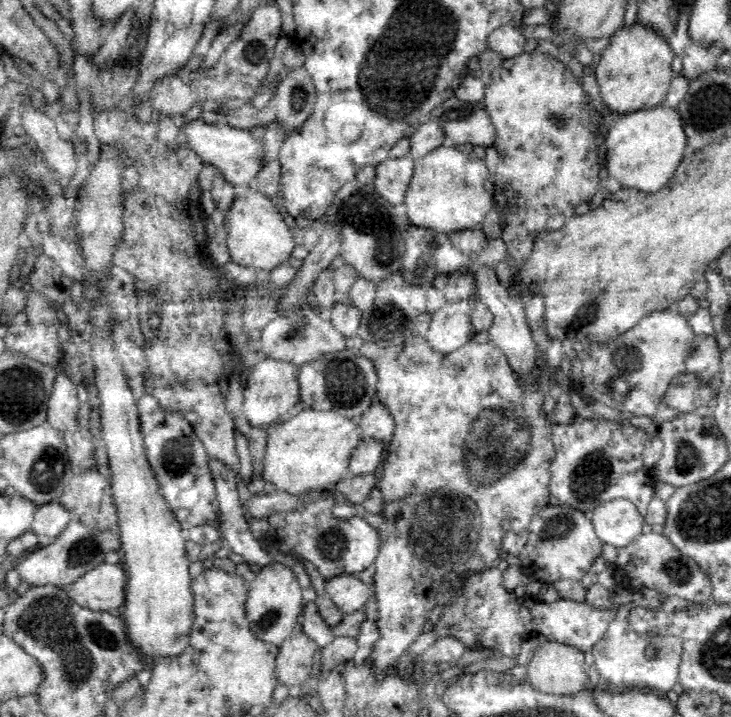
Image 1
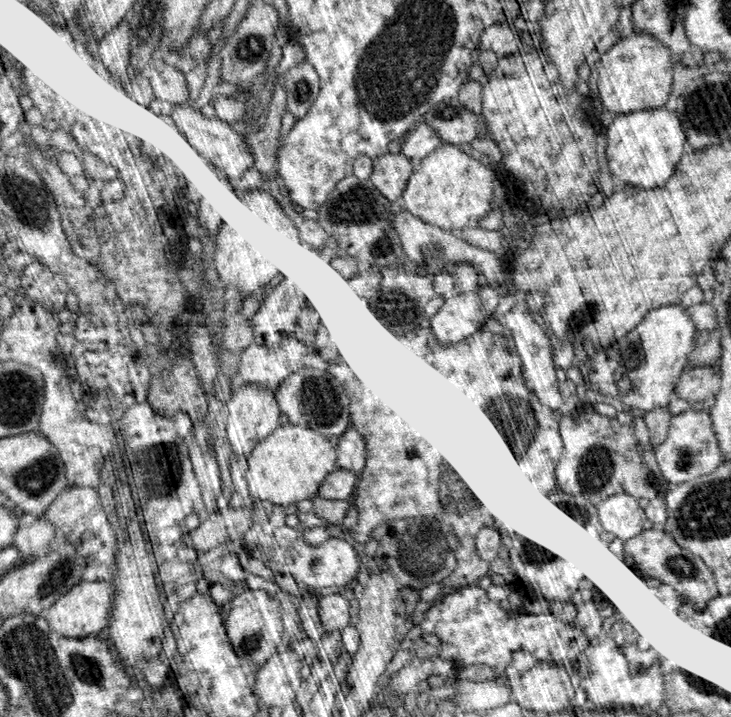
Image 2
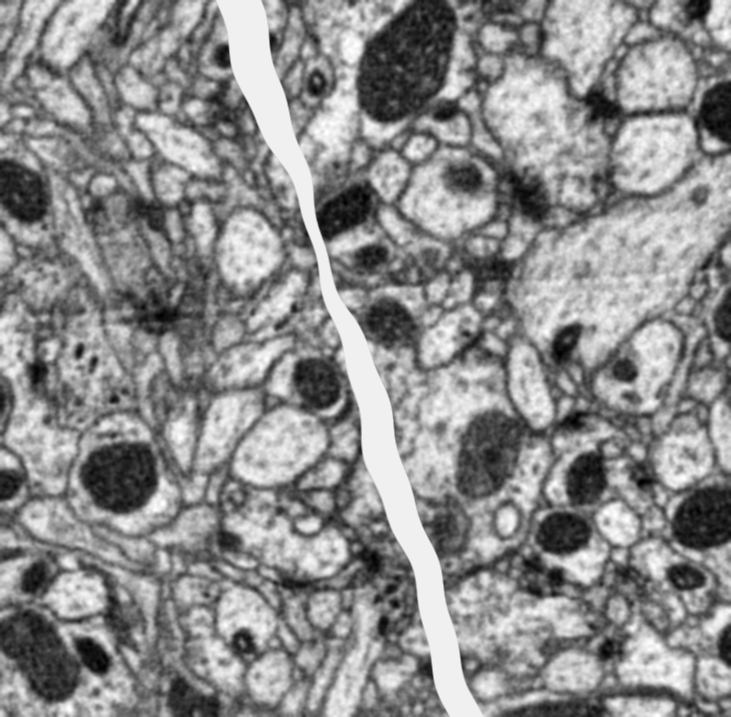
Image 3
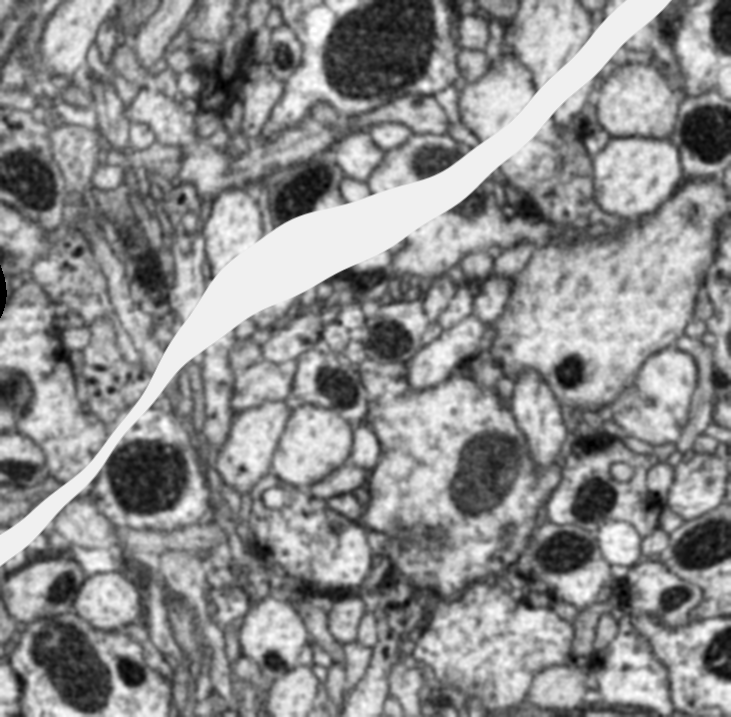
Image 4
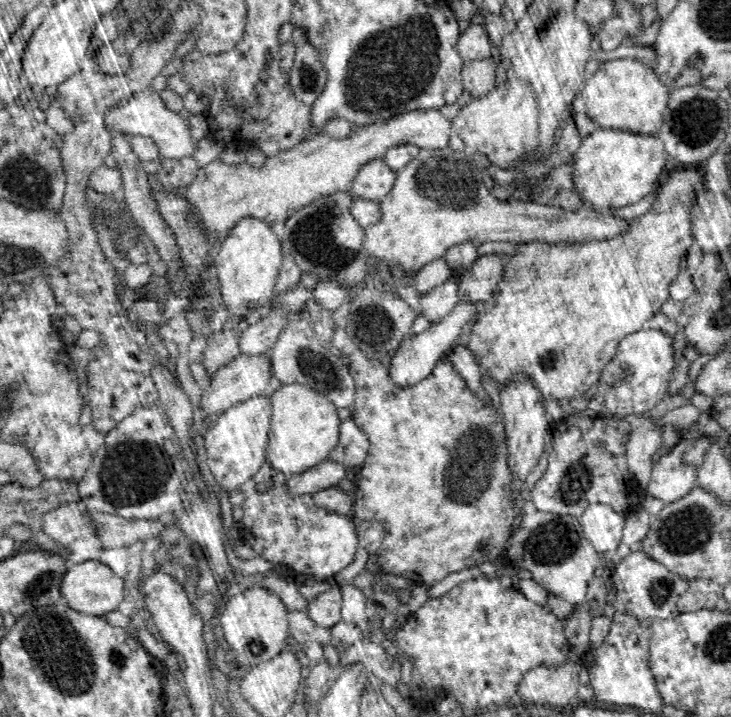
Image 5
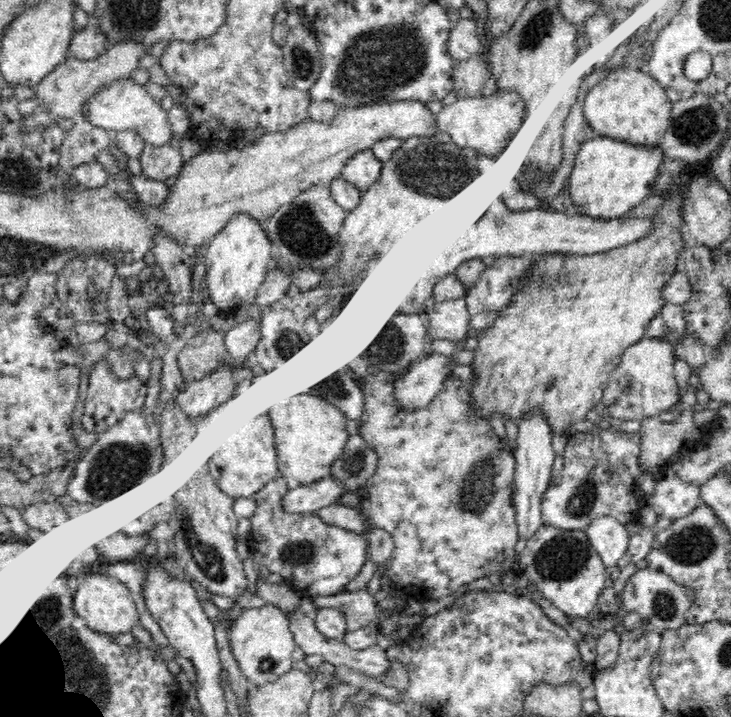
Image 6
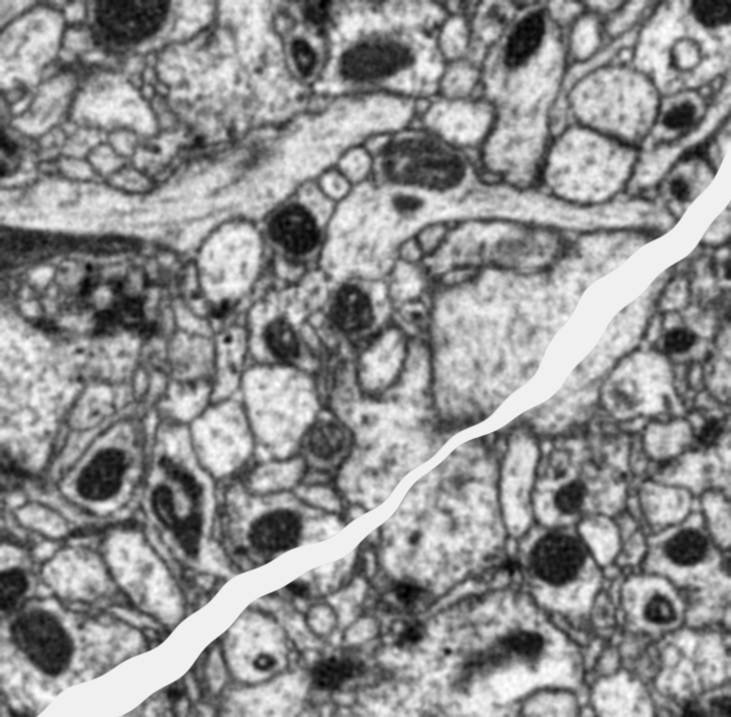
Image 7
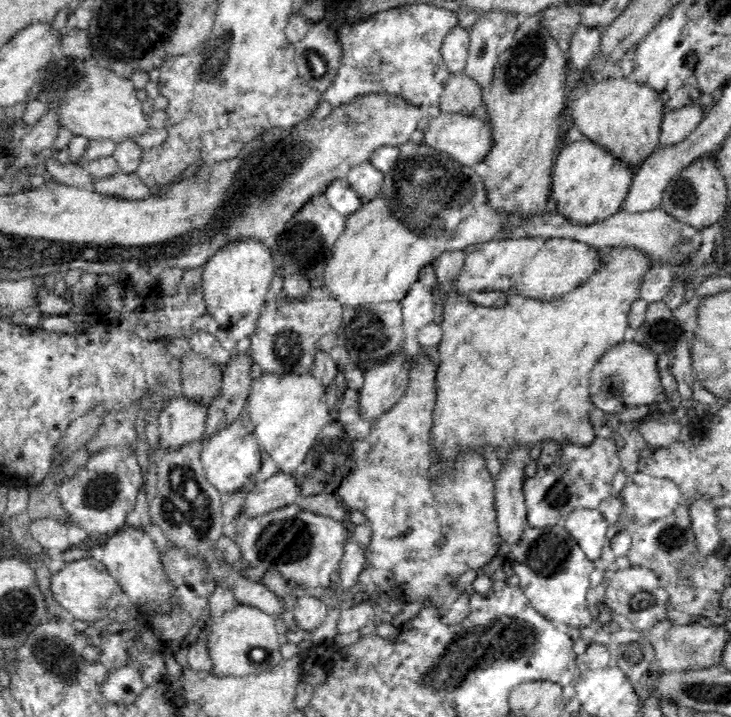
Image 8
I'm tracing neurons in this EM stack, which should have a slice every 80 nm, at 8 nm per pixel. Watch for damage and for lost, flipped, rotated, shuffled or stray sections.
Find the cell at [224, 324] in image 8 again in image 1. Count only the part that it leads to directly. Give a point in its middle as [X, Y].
[257, 235]

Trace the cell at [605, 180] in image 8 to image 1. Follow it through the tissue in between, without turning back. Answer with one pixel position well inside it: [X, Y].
[645, 148]

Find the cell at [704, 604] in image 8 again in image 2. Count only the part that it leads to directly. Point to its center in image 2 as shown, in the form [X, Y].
[729, 519]

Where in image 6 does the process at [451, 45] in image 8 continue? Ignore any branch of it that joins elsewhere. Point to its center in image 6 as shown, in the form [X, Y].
[466, 41]

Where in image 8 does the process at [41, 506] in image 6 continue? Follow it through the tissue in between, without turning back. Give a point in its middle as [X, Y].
[51, 534]

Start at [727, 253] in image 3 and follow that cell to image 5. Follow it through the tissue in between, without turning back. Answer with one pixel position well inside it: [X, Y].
[716, 228]

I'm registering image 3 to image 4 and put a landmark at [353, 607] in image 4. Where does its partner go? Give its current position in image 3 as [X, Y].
[325, 598]

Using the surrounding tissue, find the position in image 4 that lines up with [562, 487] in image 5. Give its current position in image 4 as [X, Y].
[577, 505]

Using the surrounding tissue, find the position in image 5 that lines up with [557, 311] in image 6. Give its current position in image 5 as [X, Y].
[548, 301]

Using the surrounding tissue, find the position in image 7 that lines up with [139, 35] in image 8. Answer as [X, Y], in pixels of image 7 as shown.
[130, 25]

